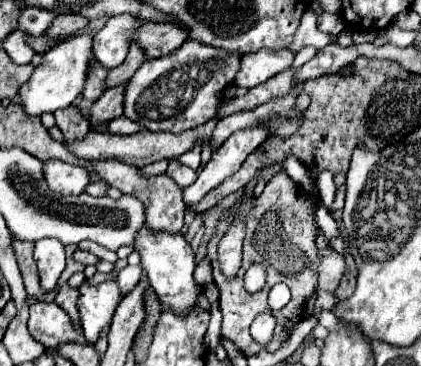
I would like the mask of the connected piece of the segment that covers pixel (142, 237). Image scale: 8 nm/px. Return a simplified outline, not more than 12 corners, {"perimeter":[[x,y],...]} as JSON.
{"perimeter":[[143,228],[141,268],[161,306],[189,314],[201,288],[181,234]]}

